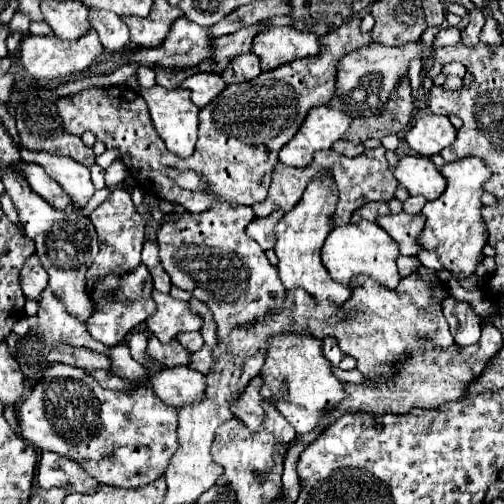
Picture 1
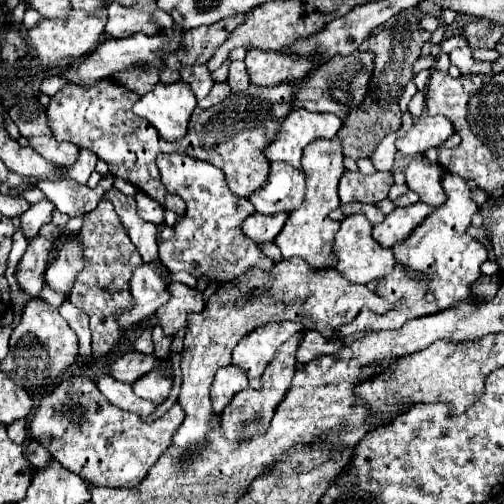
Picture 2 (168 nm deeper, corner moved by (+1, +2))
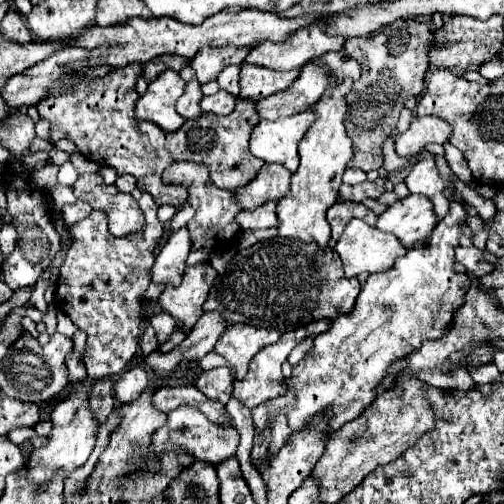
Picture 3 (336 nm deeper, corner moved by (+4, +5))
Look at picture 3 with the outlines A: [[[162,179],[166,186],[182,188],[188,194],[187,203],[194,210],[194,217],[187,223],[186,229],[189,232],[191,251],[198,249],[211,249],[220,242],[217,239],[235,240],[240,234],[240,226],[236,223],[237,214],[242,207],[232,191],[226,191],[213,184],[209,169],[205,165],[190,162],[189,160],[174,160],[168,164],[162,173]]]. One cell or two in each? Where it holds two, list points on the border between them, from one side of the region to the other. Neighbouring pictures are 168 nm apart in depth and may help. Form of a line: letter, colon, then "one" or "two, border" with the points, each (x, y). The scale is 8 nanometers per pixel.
A: one

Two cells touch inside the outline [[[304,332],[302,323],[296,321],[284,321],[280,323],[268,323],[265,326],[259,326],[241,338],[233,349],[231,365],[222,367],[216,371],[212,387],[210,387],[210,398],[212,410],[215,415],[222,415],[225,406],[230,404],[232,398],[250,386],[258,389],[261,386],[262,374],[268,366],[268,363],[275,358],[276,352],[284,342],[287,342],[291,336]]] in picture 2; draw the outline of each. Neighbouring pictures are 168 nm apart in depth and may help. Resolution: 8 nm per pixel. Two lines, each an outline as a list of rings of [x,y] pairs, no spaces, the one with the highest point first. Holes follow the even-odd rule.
[[[284,321],[259,326],[241,338],[232,354],[232,366],[240,367],[248,376],[249,386],[258,389],[262,374],[276,352],[291,336],[304,332],[302,323]]]
[[[229,365],[218,369],[210,387],[212,410],[215,415],[222,415],[224,407],[230,404],[232,398],[248,386],[248,376],[240,367]]]

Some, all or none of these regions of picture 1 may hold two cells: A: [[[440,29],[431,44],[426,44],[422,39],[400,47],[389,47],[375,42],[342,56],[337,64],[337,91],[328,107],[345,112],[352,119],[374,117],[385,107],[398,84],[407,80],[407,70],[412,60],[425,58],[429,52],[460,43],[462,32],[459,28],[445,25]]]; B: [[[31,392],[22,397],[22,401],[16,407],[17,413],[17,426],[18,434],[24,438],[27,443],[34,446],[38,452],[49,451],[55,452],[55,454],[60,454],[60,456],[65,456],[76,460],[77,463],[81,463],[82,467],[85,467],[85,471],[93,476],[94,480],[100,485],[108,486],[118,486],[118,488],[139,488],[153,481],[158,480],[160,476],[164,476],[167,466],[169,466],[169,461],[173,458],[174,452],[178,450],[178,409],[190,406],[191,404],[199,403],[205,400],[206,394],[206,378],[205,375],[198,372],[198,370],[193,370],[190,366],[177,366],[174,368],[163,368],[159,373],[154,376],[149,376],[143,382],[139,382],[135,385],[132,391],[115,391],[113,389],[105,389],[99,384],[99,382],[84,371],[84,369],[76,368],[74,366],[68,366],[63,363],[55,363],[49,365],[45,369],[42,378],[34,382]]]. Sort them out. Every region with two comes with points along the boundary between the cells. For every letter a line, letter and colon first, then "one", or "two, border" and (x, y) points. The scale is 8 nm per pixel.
A: one
B: two, border (149, 376), (154, 393), (167, 404), (177, 409)

